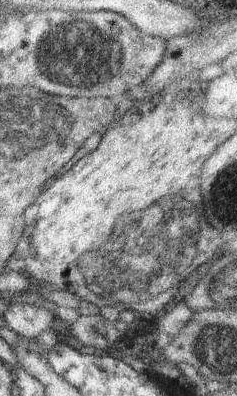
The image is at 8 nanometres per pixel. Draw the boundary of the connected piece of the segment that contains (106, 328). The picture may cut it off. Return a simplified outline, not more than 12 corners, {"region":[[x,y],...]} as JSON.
{"region":[[100,314],[80,315],[70,331],[99,354],[121,335]]}

